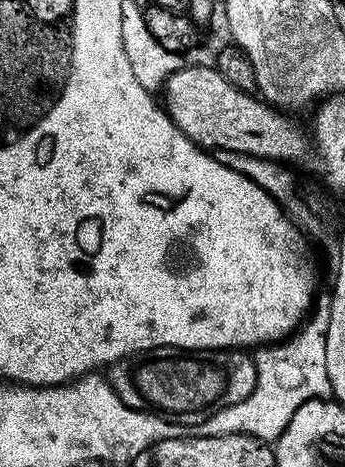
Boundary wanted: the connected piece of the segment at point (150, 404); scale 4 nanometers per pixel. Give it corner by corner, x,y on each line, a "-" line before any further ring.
154,348
139,358
108,365
109,385
127,406
140,412
164,414
172,423
205,420
210,412
235,406
255,390
257,362
245,350
210,350
192,353
175,348

